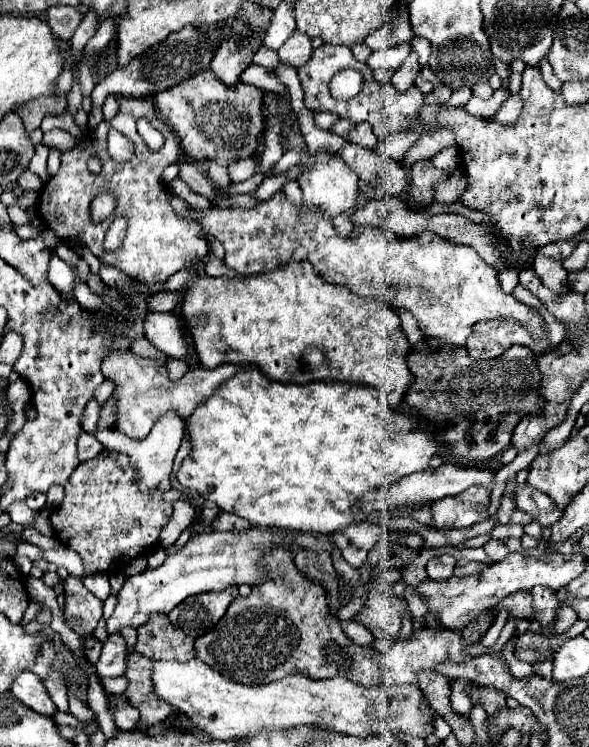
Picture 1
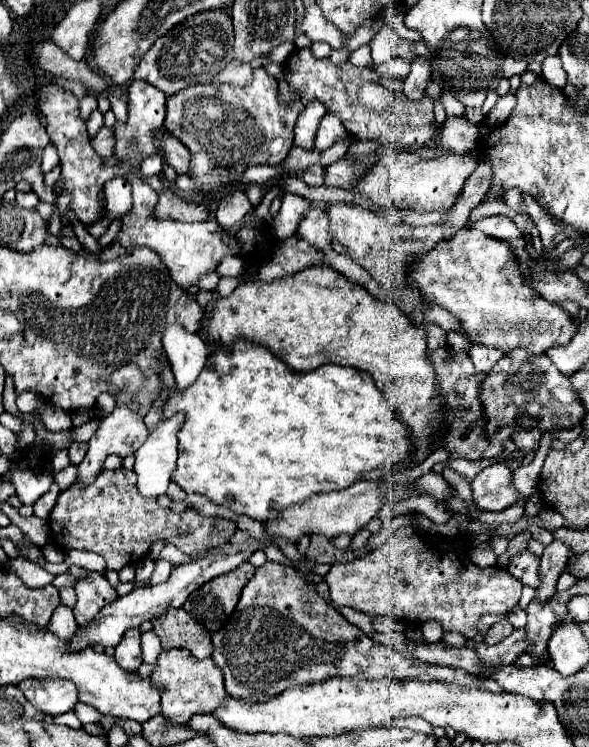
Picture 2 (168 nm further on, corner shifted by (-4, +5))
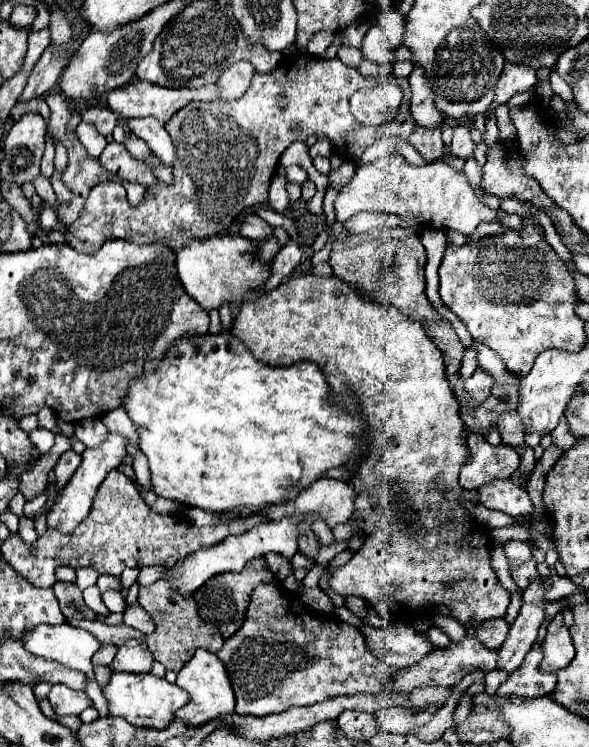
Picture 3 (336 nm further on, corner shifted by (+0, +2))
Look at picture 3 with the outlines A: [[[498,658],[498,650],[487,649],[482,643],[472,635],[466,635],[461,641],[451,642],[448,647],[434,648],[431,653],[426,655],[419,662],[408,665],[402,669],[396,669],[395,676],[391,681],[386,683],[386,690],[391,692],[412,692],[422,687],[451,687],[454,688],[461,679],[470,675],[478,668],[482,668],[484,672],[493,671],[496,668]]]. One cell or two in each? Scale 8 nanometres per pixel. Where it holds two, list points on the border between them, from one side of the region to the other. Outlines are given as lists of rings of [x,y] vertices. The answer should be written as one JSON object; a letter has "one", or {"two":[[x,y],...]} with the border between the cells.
{"A":"one"}

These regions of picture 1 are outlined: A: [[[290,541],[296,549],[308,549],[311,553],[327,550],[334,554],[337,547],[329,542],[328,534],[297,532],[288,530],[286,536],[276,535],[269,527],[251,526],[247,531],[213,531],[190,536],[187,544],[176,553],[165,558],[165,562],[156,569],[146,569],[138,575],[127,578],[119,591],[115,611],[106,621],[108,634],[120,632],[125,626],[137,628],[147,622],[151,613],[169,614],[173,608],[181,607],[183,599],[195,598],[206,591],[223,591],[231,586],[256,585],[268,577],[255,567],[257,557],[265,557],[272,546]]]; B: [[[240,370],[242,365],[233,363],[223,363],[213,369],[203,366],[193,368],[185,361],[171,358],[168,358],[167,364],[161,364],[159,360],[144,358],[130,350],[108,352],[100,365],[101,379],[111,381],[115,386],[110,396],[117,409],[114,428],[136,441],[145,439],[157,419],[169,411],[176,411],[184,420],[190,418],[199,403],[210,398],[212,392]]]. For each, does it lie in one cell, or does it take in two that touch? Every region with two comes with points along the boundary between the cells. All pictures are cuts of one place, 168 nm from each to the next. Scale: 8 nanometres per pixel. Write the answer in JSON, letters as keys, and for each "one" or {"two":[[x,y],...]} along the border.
{"A":"one","B":{"two":[[166,364],[167,376],[171,380],[180,378],[189,367]]}}

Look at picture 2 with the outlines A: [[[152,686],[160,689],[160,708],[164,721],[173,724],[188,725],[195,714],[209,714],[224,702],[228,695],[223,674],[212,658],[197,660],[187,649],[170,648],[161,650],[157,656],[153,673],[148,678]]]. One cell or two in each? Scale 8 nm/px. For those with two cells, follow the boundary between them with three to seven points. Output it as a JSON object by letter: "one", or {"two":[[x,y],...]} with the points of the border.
{"A":"one"}

